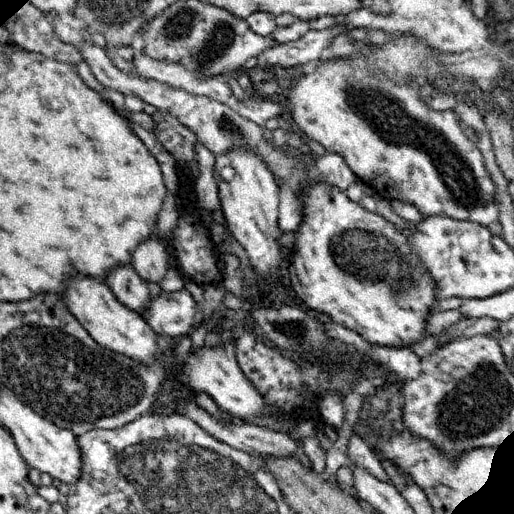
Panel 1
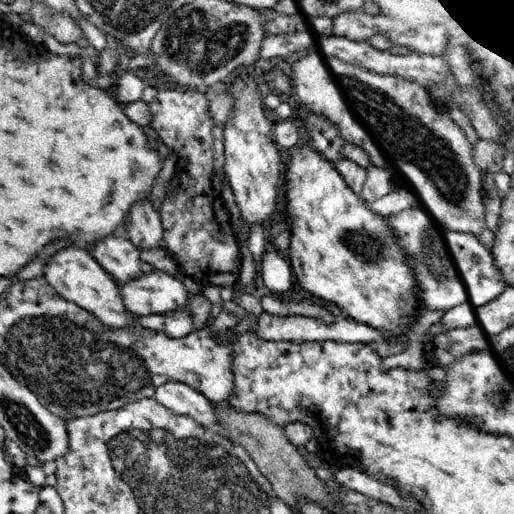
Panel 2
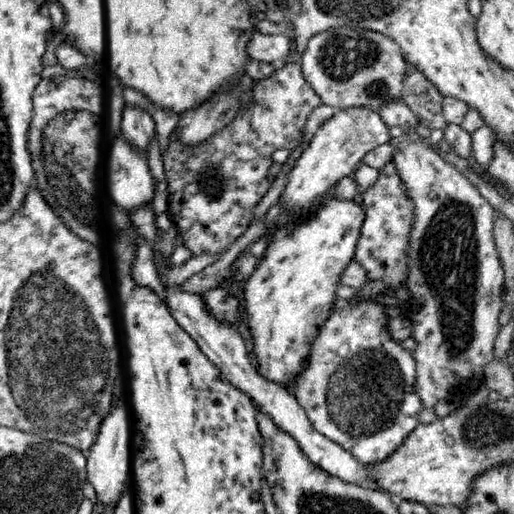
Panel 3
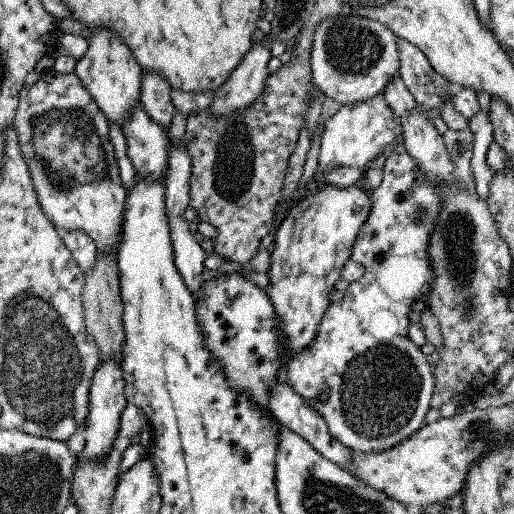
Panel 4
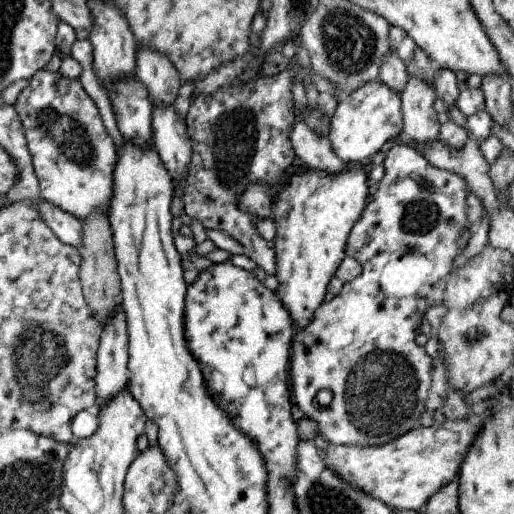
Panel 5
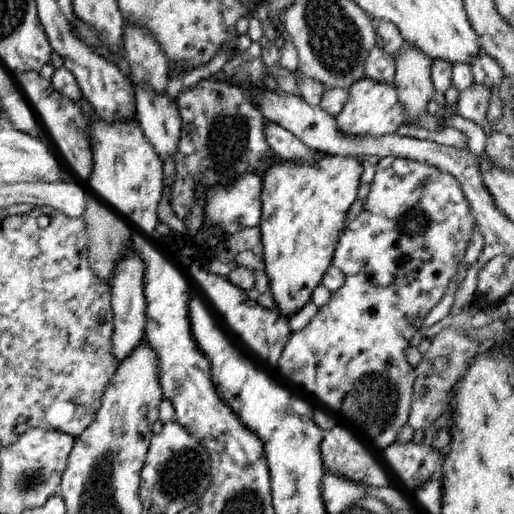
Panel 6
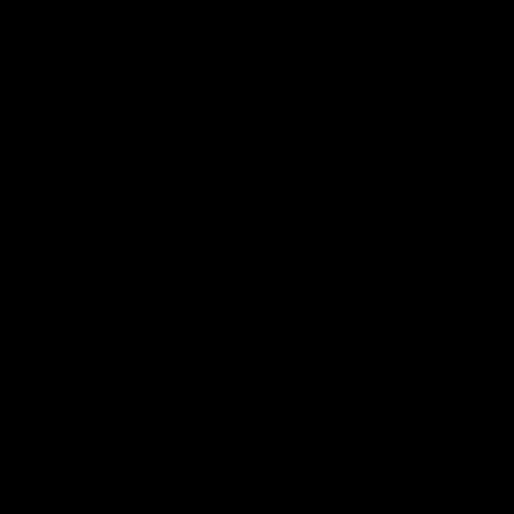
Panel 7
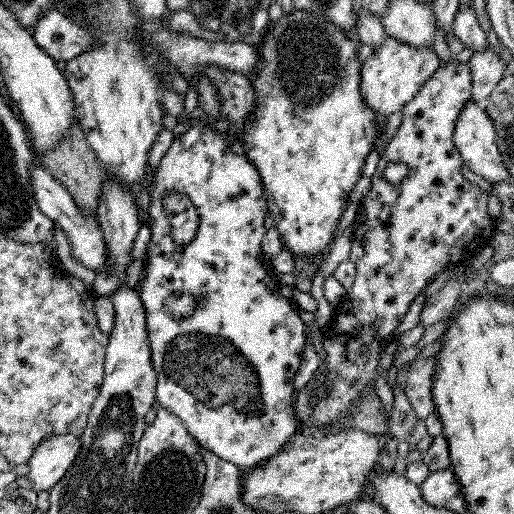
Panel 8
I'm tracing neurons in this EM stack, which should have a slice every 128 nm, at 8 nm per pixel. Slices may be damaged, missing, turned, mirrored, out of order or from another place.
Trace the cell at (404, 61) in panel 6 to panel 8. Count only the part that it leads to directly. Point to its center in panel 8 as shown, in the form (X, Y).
(414, 24)

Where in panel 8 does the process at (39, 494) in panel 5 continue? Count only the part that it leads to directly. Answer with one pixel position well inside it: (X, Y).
(55, 456)

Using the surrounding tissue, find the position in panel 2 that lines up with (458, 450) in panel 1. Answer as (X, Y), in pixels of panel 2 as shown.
(462, 450)

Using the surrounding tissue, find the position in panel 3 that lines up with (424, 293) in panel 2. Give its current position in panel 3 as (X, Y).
(312, 405)

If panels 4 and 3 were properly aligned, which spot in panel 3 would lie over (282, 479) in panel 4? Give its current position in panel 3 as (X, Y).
(270, 480)

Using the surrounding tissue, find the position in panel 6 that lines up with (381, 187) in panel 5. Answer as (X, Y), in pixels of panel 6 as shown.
(373, 195)

